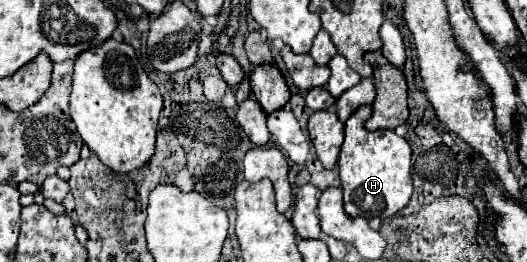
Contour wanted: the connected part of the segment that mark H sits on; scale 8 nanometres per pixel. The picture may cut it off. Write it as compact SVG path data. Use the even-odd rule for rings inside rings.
M362 78L360 84L346 90L336 100L336 114L338 114L340 122L346 122L346 128L344 128L346 138L344 138L344 144L340 150L340 158L338 158L340 182L342 182L342 190L344 190L344 210L352 216L362 216L368 220L394 216L398 210L402 210L408 204L410 194L412 194L412 176L410 176L412 150L410 150L410 144L404 138L396 136L392 130L368 132L364 128L364 122L372 114L372 106L364 106L364 104L372 104L374 96L376 96L376 92L374 92L372 78Z

